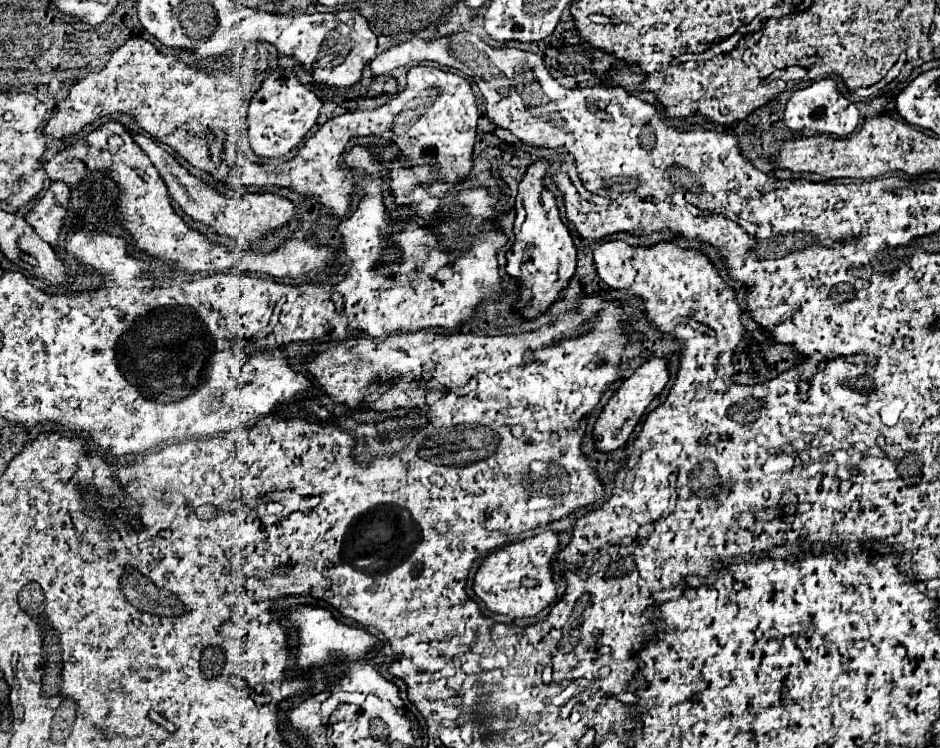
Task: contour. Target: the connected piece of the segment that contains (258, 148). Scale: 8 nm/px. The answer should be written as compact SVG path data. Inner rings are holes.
M292 71L272 73L252 97L248 109L248 127L250 127L250 147L258 157L284 157L290 153L306 133L316 125L322 101L302 85Z

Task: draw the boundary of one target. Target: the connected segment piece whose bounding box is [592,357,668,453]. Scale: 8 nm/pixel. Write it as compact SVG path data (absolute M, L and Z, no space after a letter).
M652 357L642 367L638 367L632 373L632 377L628 377L620 385L620 389L612 395L612 399L602 409L598 421L594 423L594 431L592 431L594 447L598 451L602 451L602 453L610 453L614 449L620 449L628 441L628 437L634 431L634 427L638 425L638 421L640 421L642 413L646 411L646 407L650 405L650 401L664 389L666 383L668 383L668 369L666 369L666 361L664 359Z

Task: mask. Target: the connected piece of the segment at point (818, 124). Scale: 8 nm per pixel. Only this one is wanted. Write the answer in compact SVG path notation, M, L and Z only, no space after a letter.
M822 79L820 85L812 85L812 87L794 91L784 111L786 127L796 129L796 131L814 129L814 131L822 131L828 135L836 135L836 137L846 137L846 135L854 133L854 129L858 127L858 121L860 121L860 111L856 109L854 103L850 103L836 89L836 83L832 79Z

